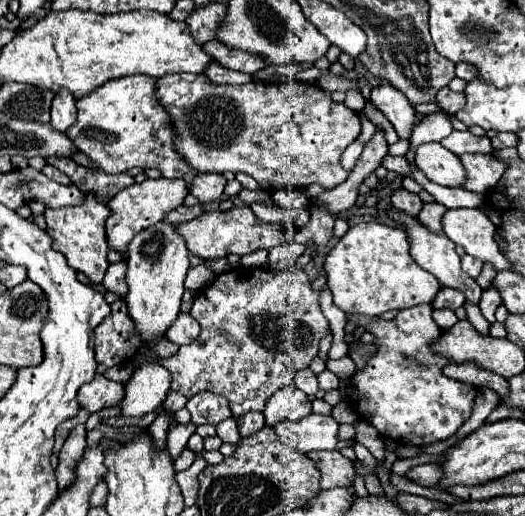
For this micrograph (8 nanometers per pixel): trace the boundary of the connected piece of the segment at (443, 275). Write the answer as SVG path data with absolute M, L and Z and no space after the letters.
M396 209L390 211L390 217L402 221L402 223L406 225L406 233L408 233L408 239L410 239L410 255L416 259L416 263L418 263L422 269L426 269L428 273L432 273L432 275L440 281L440 285L444 285L444 287L454 287L454 289L462 291L468 303L474 303L474 305L476 305L476 303L480 301L482 289L478 287L478 283L476 283L470 275L466 275L466 273L462 271L462 267L460 267L460 257L458 257L456 251L454 251L454 243L452 243L446 235L430 233L426 227L422 227L422 225L418 223L418 219L406 217L404 213L400 213L400 211L396 211Z

